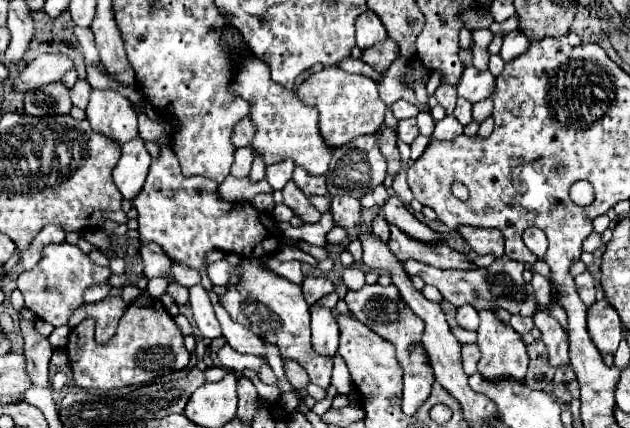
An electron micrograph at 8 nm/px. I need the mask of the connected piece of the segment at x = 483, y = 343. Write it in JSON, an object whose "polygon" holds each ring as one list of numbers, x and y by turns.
{"polygon":[[481,310,479,318,481,334,477,334,477,344,483,356,477,370,489,380,499,380,505,376,523,380,529,356,521,336,509,324,501,322,491,310]]}

